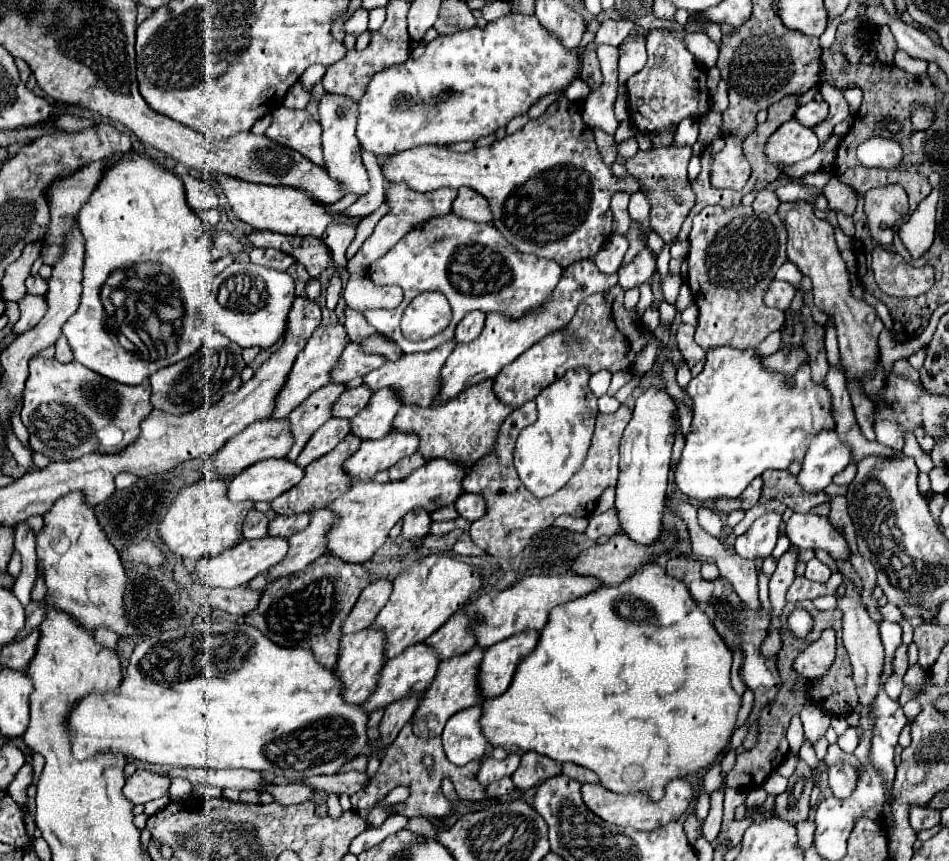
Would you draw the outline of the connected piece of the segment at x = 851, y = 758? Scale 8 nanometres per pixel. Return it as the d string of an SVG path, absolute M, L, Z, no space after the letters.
M837 743L830 744L826 753L826 756L824 757L825 764L827 766L833 765L833 764L843 764L843 763L849 763L852 765L856 770L860 769L860 763L858 759L855 757L854 754L848 754L844 753L838 746Z

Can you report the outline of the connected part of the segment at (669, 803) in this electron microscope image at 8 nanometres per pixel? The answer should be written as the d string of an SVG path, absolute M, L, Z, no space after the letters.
M674 780L668 784L668 790L664 794L664 798L660 802L652 802L648 796L644 794L636 794L636 796L616 796L614 792L606 790L602 784L582 784L582 798L586 802L586 806L598 814L602 820L616 824L616 826L630 826L642 832L652 832L668 822L678 820L686 808L694 802L696 792L694 786L688 780Z

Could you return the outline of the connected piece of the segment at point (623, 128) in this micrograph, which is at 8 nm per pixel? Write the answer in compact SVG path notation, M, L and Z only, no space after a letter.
M622 120L622 122L618 124L618 130L616 130L616 134L614 134L614 140L616 140L616 142L626 140L626 138L634 136L634 130L636 130L636 128L632 126L630 120Z

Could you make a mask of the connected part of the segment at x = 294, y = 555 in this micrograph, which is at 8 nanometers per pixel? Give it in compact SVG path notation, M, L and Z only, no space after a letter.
M324 508L314 510L308 528L288 538L290 550L282 562L270 568L270 580L300 572L304 570L304 566L326 554L324 534L328 534L328 526L332 526L332 514L328 514L328 510Z

